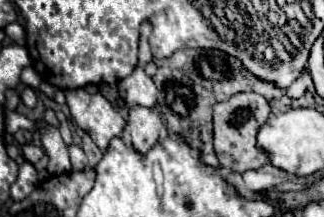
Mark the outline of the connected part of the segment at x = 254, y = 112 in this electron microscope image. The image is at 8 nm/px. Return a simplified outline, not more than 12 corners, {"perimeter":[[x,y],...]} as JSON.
{"perimeter":[[253,92],[213,106],[213,146],[223,168],[267,164],[257,130],[271,106]]}

